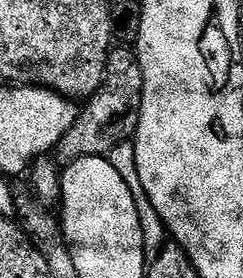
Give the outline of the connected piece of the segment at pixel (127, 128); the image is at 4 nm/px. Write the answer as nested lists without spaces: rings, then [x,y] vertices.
[[[112,49],[107,55],[103,82],[95,89],[95,93],[86,99],[73,128],[69,128],[69,132],[65,132],[63,139],[55,145],[54,161],[64,167],[82,158],[102,158],[110,155],[111,150],[117,148],[117,144],[132,141],[135,130],[139,127],[142,103],[143,73],[138,53],[134,49]]]

